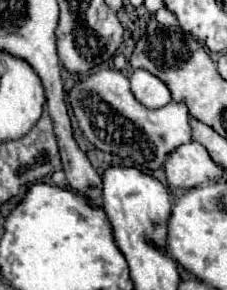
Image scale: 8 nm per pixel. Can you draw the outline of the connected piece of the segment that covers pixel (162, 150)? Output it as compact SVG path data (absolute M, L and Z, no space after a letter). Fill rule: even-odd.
M99 70L95 74L91 74L89 78L81 80L79 84L73 86L73 90L69 92L69 104L77 116L77 122L83 130L83 134L87 136L87 140L101 150L107 152L115 152L123 158L131 158L133 164L145 172L153 172L155 168L161 168L167 154L173 152L177 146L185 144L191 140L191 126L189 126L189 110L183 102L169 102L167 106L159 108L159 110L151 110L145 108L137 102L137 98L131 94L129 88L129 78L119 72L119 70ZM81 96L97 96L99 100L103 100L107 106L111 106L117 116L121 118L119 130L107 132L107 138L99 138L95 132L95 124L91 120L89 108L85 106L85 100Z

